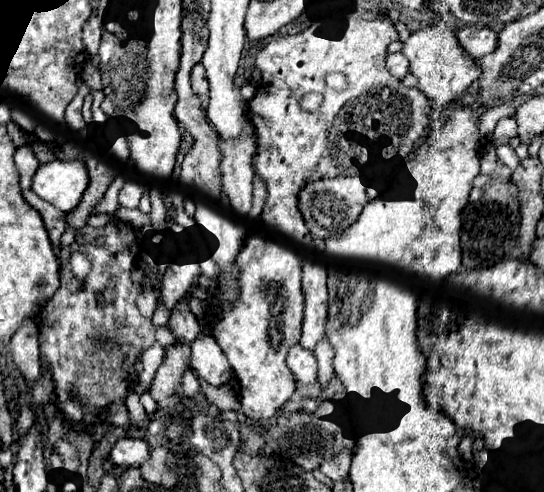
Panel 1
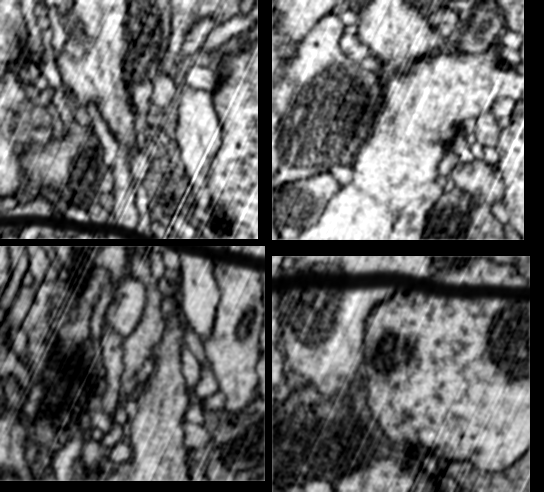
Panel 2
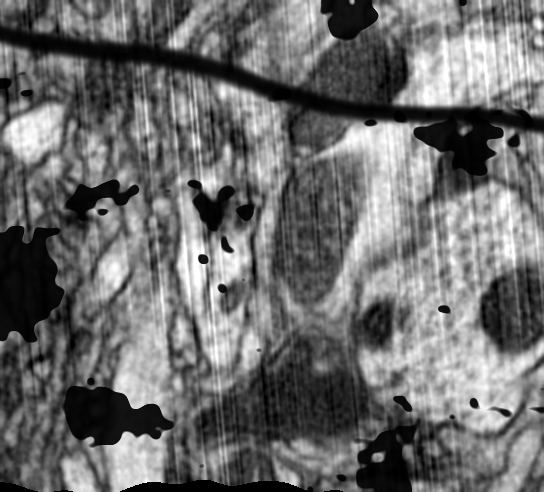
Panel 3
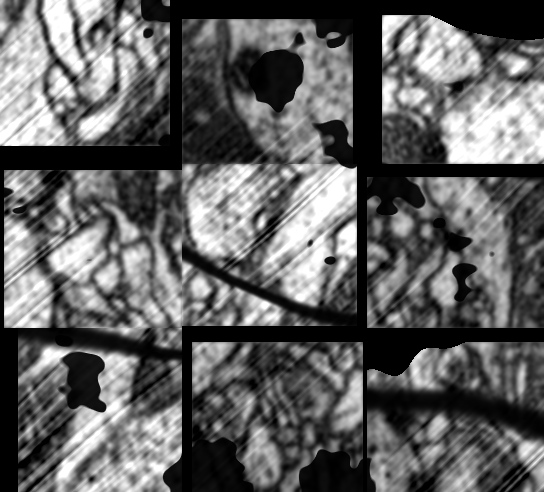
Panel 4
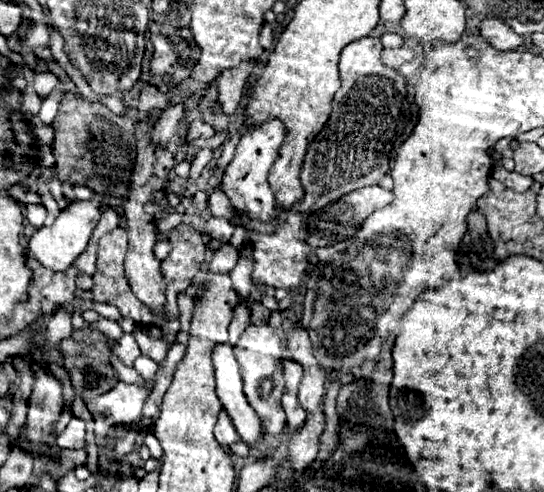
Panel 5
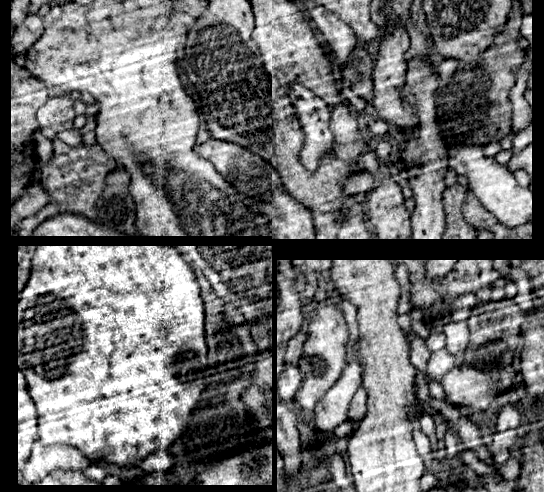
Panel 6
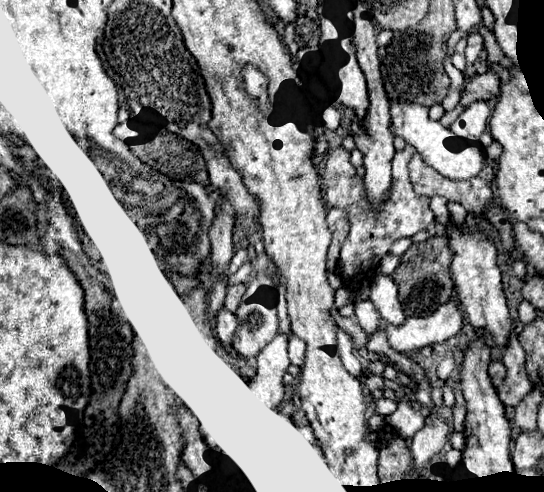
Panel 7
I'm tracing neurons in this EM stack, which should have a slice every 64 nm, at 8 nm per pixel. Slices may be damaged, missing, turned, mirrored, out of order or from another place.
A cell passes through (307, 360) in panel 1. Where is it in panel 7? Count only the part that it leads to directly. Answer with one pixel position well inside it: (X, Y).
(233, 294)

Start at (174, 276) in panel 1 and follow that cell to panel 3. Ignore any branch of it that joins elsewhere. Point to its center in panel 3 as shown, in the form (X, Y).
(112, 271)

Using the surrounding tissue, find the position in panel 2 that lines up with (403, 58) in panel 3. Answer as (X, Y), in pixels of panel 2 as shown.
(381, 84)

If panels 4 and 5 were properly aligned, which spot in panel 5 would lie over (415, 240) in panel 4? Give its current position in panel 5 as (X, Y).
(212, 234)

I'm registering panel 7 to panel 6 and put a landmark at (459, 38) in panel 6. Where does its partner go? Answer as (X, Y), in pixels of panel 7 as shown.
(395, 4)

